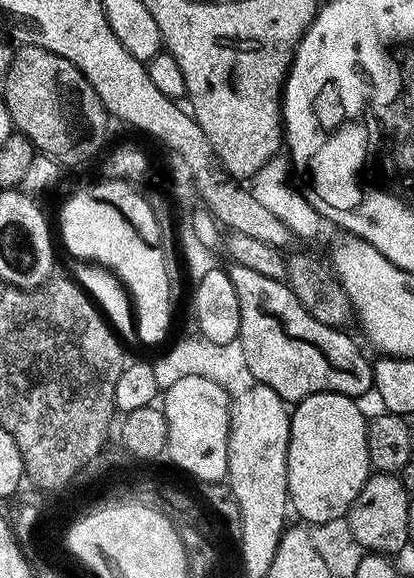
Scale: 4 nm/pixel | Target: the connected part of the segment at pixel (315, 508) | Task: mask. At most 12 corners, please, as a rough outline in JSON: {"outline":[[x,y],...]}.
{"outline":[[352,397],[296,402],[288,500],[318,527],[344,518],[371,466]]}

